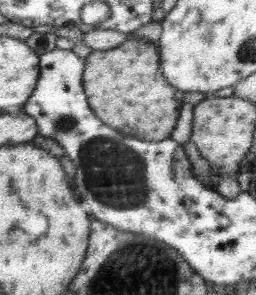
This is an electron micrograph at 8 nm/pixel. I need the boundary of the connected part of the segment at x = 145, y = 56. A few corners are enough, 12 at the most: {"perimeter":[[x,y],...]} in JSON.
{"perimeter":[[141,37],[93,50],[82,75],[99,119],[167,139],[183,93]]}

